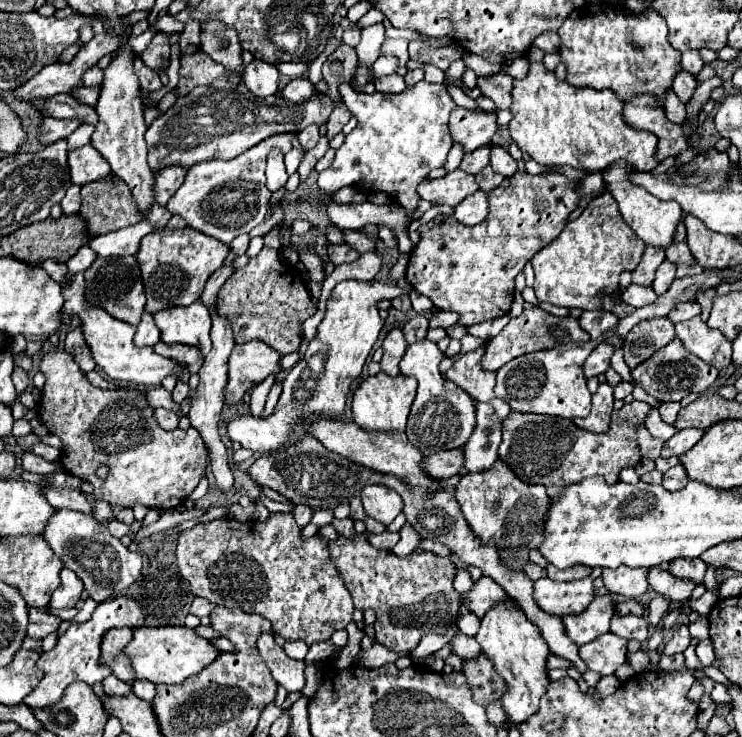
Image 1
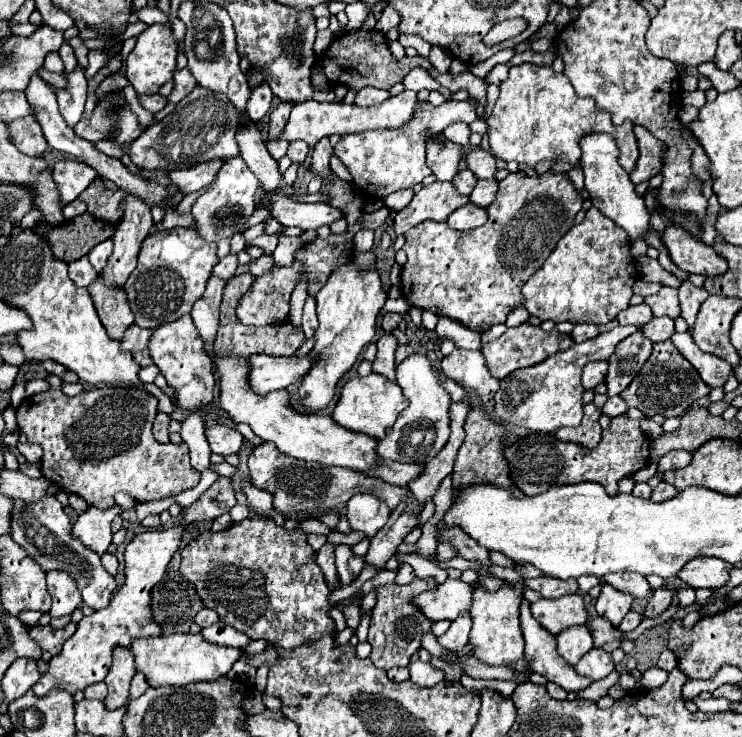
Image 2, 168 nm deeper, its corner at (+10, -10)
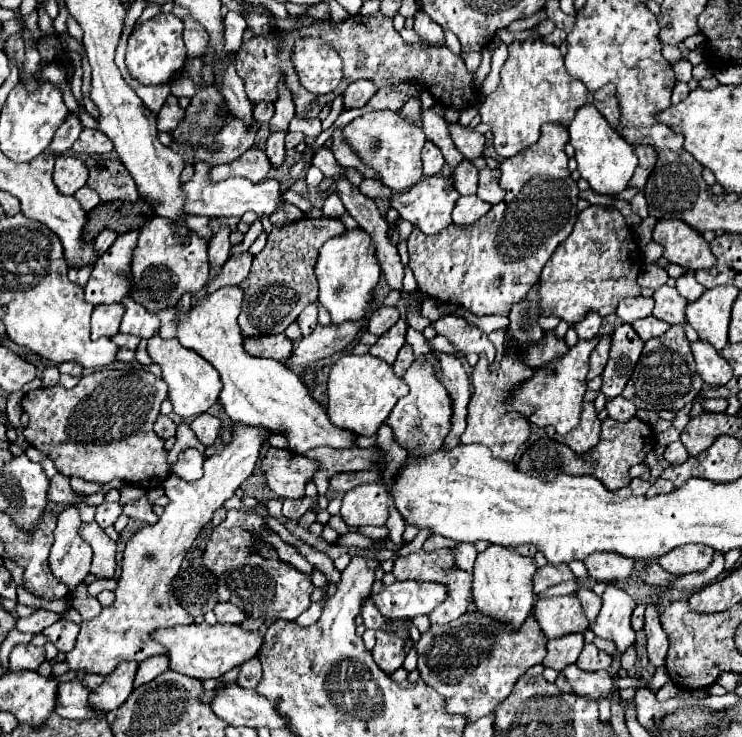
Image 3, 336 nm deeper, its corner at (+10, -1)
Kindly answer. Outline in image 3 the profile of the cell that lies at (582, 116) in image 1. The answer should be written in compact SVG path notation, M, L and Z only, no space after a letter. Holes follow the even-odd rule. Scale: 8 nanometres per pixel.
M527 37L525 41L513 41L509 45L509 57L501 69L501 83L491 95L485 97L485 103L479 107L479 115L483 123L493 125L495 151L501 157L513 157L539 139L539 129L543 123L569 125L577 107L585 103L595 105L611 127L617 127L619 107L615 85L611 83L591 93L579 79L573 79L565 71L559 47L549 45L543 39Z

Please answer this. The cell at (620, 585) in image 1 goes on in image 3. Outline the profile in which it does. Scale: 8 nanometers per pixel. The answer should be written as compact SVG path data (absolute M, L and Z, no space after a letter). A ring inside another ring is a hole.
M607 585L601 613L591 623L591 631L601 639L613 641L617 651L625 653L631 645L635 645L635 631L631 629L631 613L635 605L637 603L623 589Z

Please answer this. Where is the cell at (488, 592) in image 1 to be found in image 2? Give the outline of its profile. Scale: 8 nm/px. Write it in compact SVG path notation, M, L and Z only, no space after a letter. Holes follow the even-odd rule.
M445 580L431 592L423 592L415 598L415 604L421 612L437 622L437 620L455 620L457 616L471 610L473 604L473 584L465 584L463 580Z

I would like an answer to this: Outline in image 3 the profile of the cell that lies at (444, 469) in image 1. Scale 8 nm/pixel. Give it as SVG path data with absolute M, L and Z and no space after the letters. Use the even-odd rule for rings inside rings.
M315 447L313 451L305 451L305 457L317 461L317 475L313 475L313 481L320 495L317 509L326 509L328 506L325 493L329 487L329 479L333 475L365 471L365 469L373 469L375 465L375 451L359 449L359 447L347 447L347 449Z

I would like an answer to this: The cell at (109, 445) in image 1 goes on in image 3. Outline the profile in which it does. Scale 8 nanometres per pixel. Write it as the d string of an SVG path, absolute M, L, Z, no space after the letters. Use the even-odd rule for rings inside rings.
M105 369L87 373L73 389L41 387L23 397L29 425L23 429L27 443L55 461L59 473L93 483L119 477L145 489L159 487L167 475L165 441L153 431L159 405L167 399L167 383L143 369Z

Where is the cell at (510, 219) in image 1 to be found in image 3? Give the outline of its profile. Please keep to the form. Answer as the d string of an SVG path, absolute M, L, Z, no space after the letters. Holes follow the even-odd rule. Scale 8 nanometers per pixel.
M545 125L541 127L541 139L533 143L533 147L527 147L515 157L507 157L501 163L501 187L507 191L505 199L499 205L493 205L491 211L473 225L449 225L439 235L425 235L417 227L413 229L407 241L409 269L413 271L421 293L443 305L461 305L477 317L509 315L511 305L525 299L531 285L539 279L547 259L553 255L557 245L573 231L573 225L577 221L579 187L571 179L571 173L567 169L567 141L567 127Z

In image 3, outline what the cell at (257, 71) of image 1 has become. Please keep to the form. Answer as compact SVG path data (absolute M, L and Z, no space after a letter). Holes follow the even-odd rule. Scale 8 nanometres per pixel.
M257 103L255 105L255 109L253 109L253 117L259 121L259 123L269 123L269 119L273 117L273 111L275 111L275 107L273 107L273 103Z

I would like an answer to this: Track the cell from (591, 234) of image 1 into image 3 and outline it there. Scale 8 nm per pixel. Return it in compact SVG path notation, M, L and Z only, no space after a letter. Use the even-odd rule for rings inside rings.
M591 205L579 213L573 233L555 249L543 267L539 287L541 311L543 315L555 315L569 325L581 321L591 311L601 317L615 313L621 299L641 295L641 287L637 285L641 267L641 251L625 217L617 209Z

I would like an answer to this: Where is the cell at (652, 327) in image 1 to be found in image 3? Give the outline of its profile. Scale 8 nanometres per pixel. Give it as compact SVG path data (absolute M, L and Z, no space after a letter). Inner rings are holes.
M621 325L613 331L613 345L611 345L609 361L601 375L603 379L601 393L607 397L607 401L621 395L623 387L627 385L637 365L641 349L643 349L643 341L639 339L639 335L633 331L631 325Z

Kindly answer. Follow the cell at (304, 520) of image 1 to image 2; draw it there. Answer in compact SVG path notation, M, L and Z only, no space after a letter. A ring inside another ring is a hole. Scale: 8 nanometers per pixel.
M305 518L305 520L299 520L299 526L297 526L301 532L305 534L327 534L331 532L321 520L317 518Z

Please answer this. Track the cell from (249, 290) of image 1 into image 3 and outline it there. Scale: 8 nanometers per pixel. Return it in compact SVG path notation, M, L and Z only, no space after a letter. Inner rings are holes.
M269 335L269 337L245 339L245 351L253 357L269 357L285 363L285 359L293 351L293 345L285 335Z

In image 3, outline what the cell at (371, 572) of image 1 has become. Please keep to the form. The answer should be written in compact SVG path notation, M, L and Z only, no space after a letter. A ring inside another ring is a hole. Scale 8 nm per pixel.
M389 621L391 631L377 631L377 645L373 649L375 663L385 671L387 675L395 673L405 659L403 643L409 637L409 631L405 629L405 621Z

